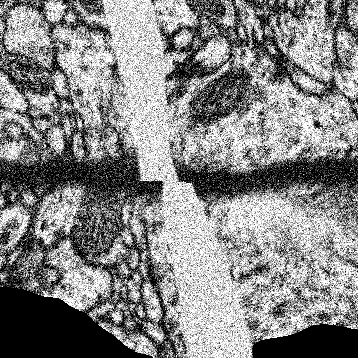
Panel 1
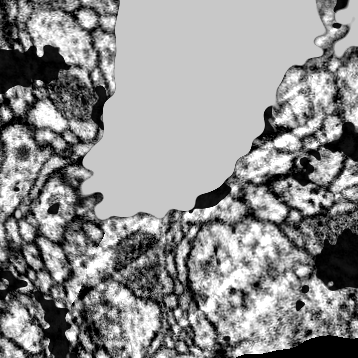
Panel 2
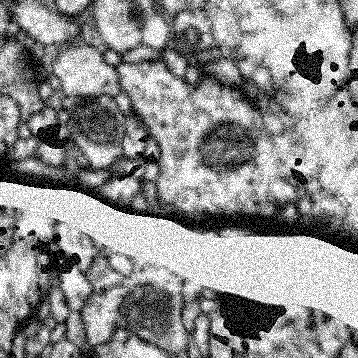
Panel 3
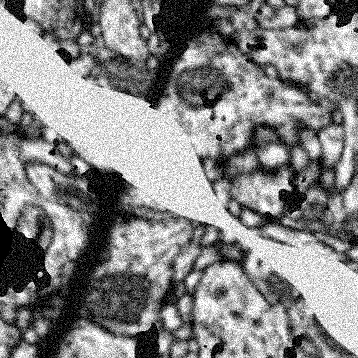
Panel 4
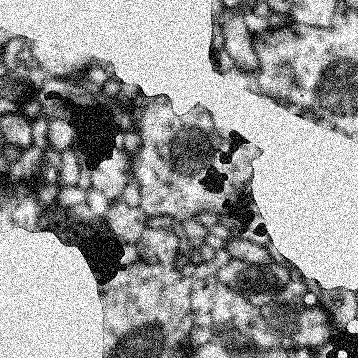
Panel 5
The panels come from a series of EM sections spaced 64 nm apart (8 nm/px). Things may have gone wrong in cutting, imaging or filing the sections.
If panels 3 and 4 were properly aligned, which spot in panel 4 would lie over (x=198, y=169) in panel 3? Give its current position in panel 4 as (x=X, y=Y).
(x=181, y=108)

